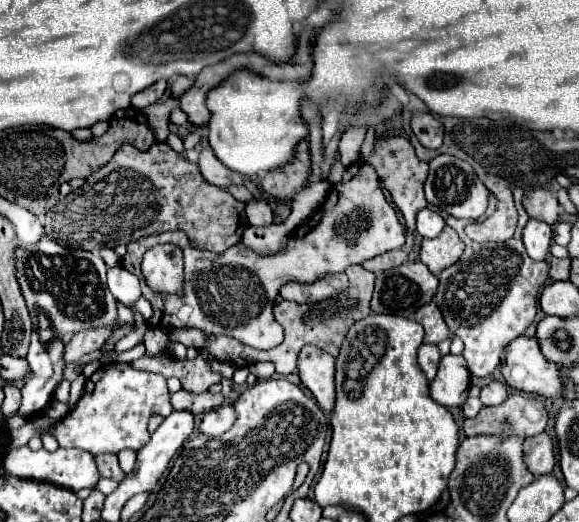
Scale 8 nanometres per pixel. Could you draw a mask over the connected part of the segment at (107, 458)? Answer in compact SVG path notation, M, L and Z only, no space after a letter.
M97 455L95 463L101 477L109 477L113 481L121 481L125 477L125 473L117 465L117 455Z

